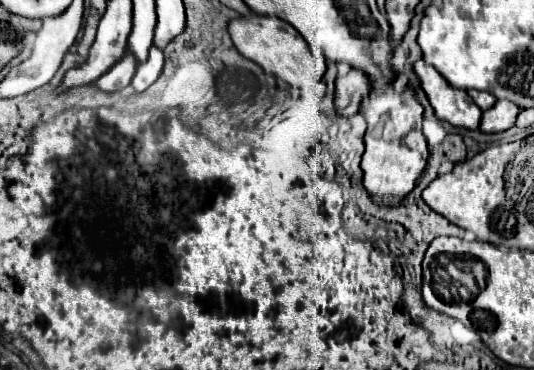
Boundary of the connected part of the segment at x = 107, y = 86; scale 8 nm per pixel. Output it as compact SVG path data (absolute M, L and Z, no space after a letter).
M126 48L124 50L124 56L106 72L102 74L98 80L96 80L96 86L104 92L114 92L114 90L120 90L120 88L126 88L136 72L136 58L134 54Z

